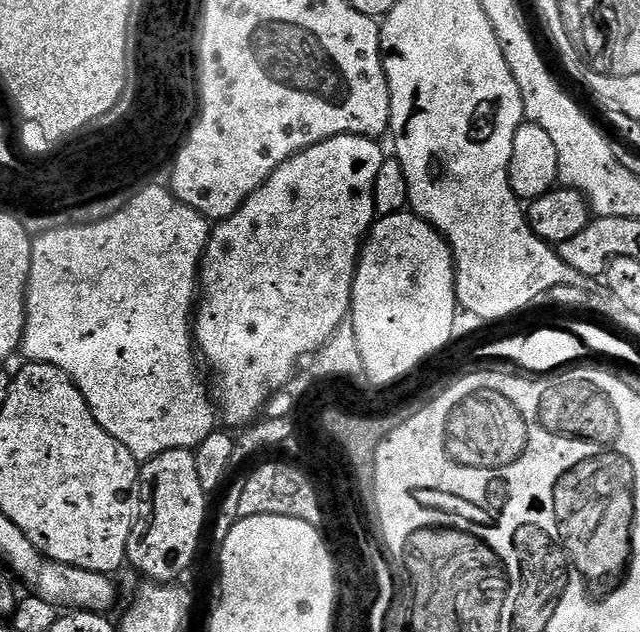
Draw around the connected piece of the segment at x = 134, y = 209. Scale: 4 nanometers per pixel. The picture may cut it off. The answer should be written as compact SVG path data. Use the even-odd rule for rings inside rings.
M150 190L142 195L138 202L133 203L130 210L111 219L109 223L76 231L58 231L54 235L47 234L46 239L39 240L37 247L31 247L31 272L27 278L27 324L23 330L22 354L27 354L26 358L30 362L48 363L65 372L72 383L79 387L93 417L97 417L97 425L101 425L105 433L121 441L121 445L125 445L125 449L129 449L129 453L133 453L133 457L138 459L140 464L145 464L153 457L173 449L192 450L217 429L217 407L209 394L208 384L206 387L199 376L201 363L197 358L193 338L193 312L197 306L199 291L199 265L203 262L203 254L212 230L212 224L201 213L197 213L193 208L187 210L185 206L180 206L161 190Z

